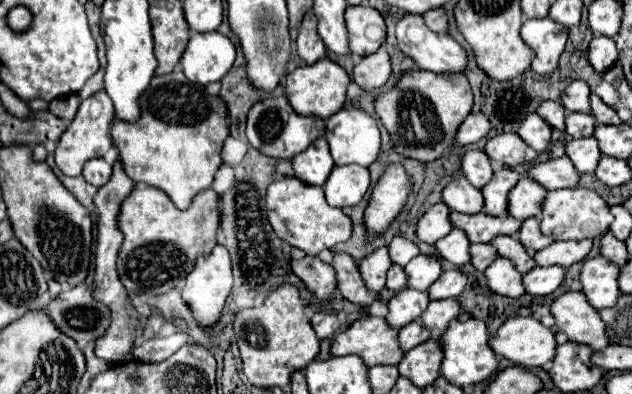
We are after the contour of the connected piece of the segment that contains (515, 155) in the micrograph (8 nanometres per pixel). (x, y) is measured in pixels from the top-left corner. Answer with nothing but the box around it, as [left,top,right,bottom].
[484,134,538,168]

